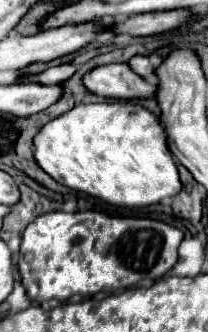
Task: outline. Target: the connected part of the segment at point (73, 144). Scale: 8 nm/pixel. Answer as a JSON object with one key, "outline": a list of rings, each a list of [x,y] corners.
{"outline":[[[134,102],[80,104],[64,112],[38,132],[34,156],[54,180],[118,206],[148,206],[182,190],[162,122]]]}

